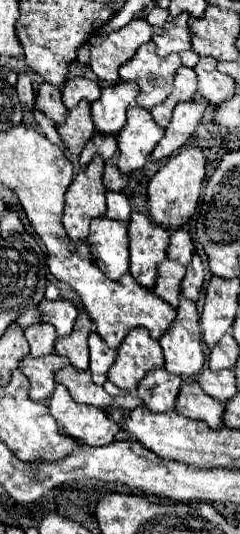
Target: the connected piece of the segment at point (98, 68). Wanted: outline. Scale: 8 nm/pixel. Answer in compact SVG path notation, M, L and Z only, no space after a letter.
M132 19L128 27L122 27L118 31L108 33L102 43L92 47L90 55L90 67L92 71L108 81L118 81L118 69L126 61L130 61L136 53L136 49L144 43L148 43L154 35L154 27L144 19Z

